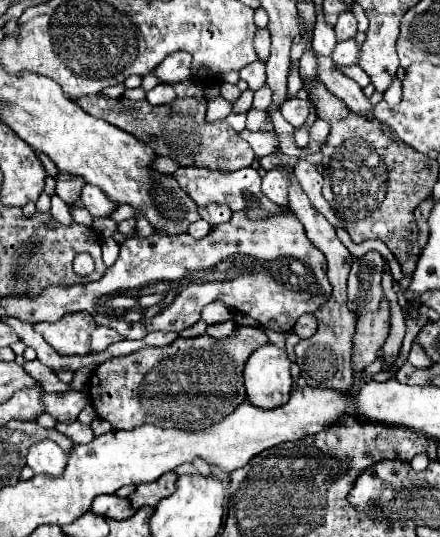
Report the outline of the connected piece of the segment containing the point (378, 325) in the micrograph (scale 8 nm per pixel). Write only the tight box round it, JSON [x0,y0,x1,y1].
[351,299,389,373]

